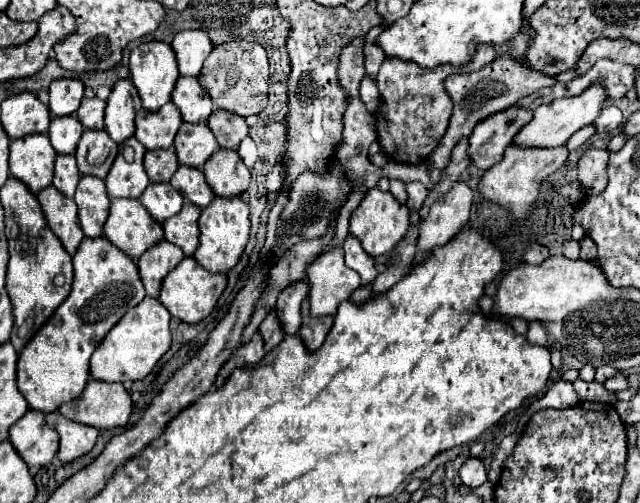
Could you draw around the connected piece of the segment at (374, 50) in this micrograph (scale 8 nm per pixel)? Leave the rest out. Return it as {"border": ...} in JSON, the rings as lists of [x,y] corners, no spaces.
{"border":[[[374,27],[370,29],[370,33],[366,35],[366,43],[364,43],[364,57],[366,57],[366,75],[372,77],[376,81],[376,75],[378,75],[378,69],[384,61],[384,53],[382,49],[374,43],[376,37],[382,33],[382,27]]]}

